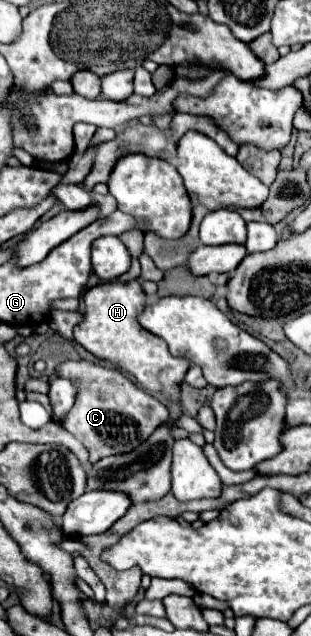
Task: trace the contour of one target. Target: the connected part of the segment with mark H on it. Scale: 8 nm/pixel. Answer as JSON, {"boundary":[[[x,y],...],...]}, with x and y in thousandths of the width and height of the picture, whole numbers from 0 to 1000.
{"boundary":[[[444,440],[418,443],[328,443],[270,459],[270,503],[251,509],[257,519],[238,519],[238,535],[296,553],[309,563],[360,569],[392,585],[412,585],[418,594],[450,604],[463,613],[502,619],[527,619],[547,626],[547,657],[579,654],[579,619],[572,607],[592,597],[592,588],[611,579],[598,563],[553,560],[534,547],[527,535],[508,535],[489,522],[444,509],[444,491],[469,484],[469,459],[457,456]]]}

